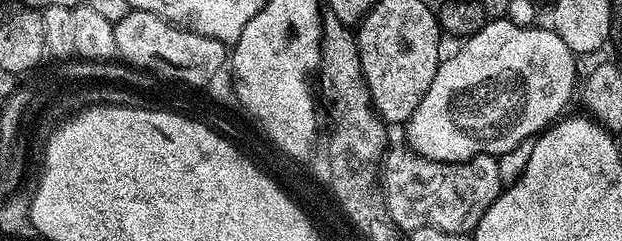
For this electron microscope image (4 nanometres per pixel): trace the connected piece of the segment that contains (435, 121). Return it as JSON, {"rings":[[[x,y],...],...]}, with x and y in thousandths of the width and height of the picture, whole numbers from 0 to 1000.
{"rings":[[[815,75],[809,83],[786,79],[785,100],[775,108],[775,124],[768,124],[768,141],[751,154],[741,183],[746,187],[722,249],[720,237],[709,245],[704,290],[698,307],[698,340],[691,357],[691,373],[685,373],[685,407],[678,407],[678,423],[672,423],[672,456],[666,456],[666,473],[656,498],[653,519],[656,581],[653,581],[653,598],[664,631],[670,631],[672,643],[685,647],[693,664],[723,672],[725,680],[735,680],[764,647],[796,647],[802,656],[807,639],[831,614],[839,585],[855,581],[857,568],[873,548],[876,531],[892,515],[895,498],[908,477],[910,452],[907,444],[918,423],[920,378],[924,365],[928,378],[929,365],[929,315],[926,332],[929,232],[920,216],[916,191],[886,112],[868,116],[868,108],[857,108],[841,116],[839,108],[830,108],[826,91]]]}

